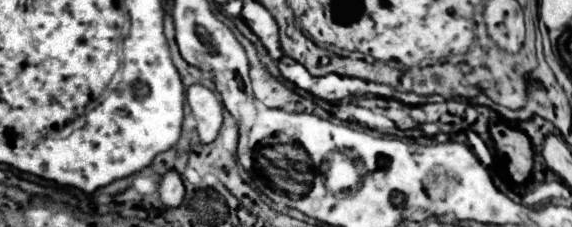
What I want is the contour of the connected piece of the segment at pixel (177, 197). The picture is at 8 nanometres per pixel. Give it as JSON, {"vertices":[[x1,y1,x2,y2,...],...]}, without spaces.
{"vertices":[[169,170,165,174,165,178,161,180,159,194,161,194,161,202,165,206,169,206,169,208,181,204,183,196,185,196,185,188,183,188,183,182,181,182,181,178,179,178,179,174,175,170]]}

